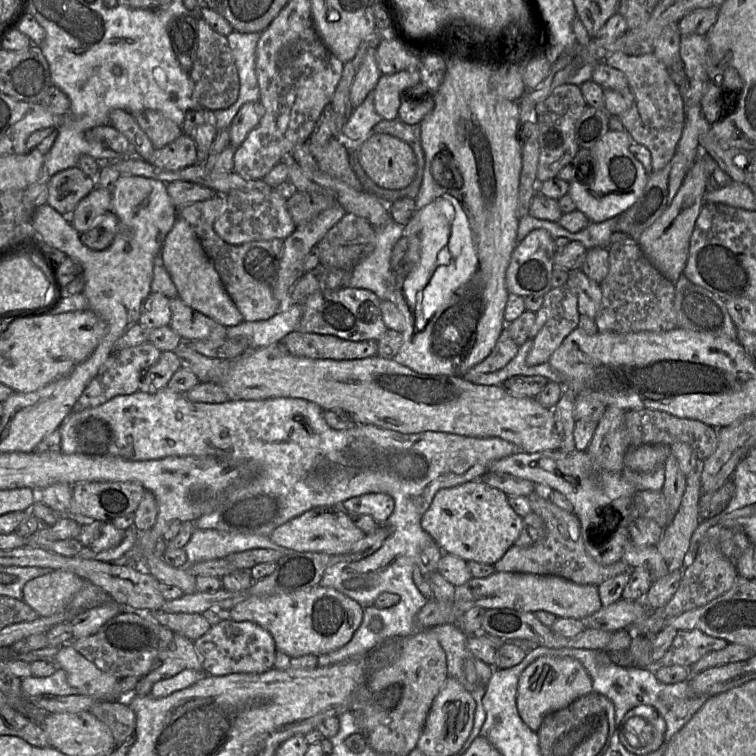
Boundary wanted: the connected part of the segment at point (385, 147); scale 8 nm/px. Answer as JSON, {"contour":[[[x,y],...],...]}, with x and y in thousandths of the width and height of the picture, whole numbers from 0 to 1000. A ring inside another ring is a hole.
{"contour":[[[509,176],[492,177],[479,189],[475,214],[497,245],[515,251],[538,247],[552,226],[545,196],[537,188]]]}

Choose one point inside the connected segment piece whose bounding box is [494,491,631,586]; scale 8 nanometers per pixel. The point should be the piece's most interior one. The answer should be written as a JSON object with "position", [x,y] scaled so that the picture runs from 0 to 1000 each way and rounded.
{"position":[742,730]}

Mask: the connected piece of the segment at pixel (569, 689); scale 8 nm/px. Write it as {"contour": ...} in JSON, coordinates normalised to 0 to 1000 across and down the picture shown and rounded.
{"contour":[[[714,869],[688,894],[683,923],[685,943],[700,963],[712,970],[724,946],[750,935],[783,914],[783,897],[765,873],[755,869]]]}

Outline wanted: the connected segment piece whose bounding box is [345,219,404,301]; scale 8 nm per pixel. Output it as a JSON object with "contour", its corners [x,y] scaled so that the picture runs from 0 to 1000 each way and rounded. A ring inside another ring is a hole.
{"contour":[[[519,290],[496,302],[493,331],[468,354],[456,380],[489,384],[504,398],[520,398],[522,358],[517,354],[516,343],[522,321],[533,310],[534,299]]]}

